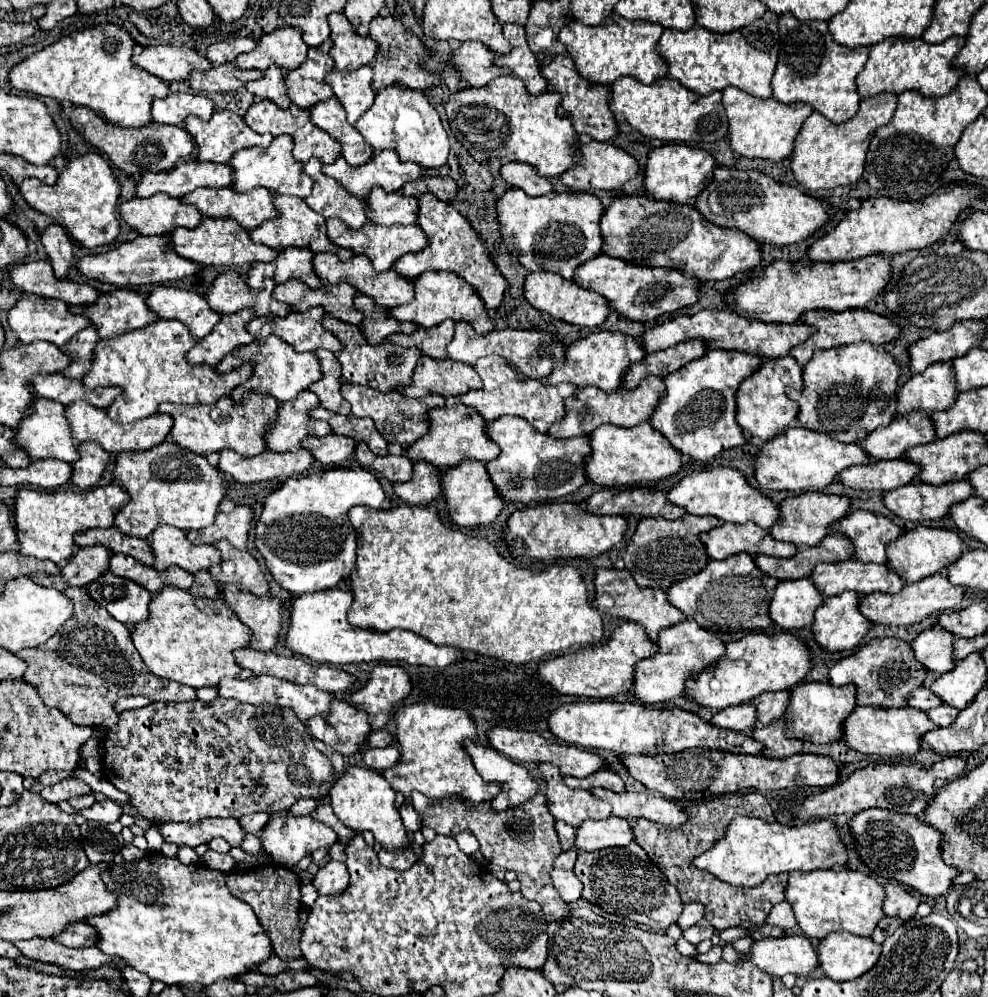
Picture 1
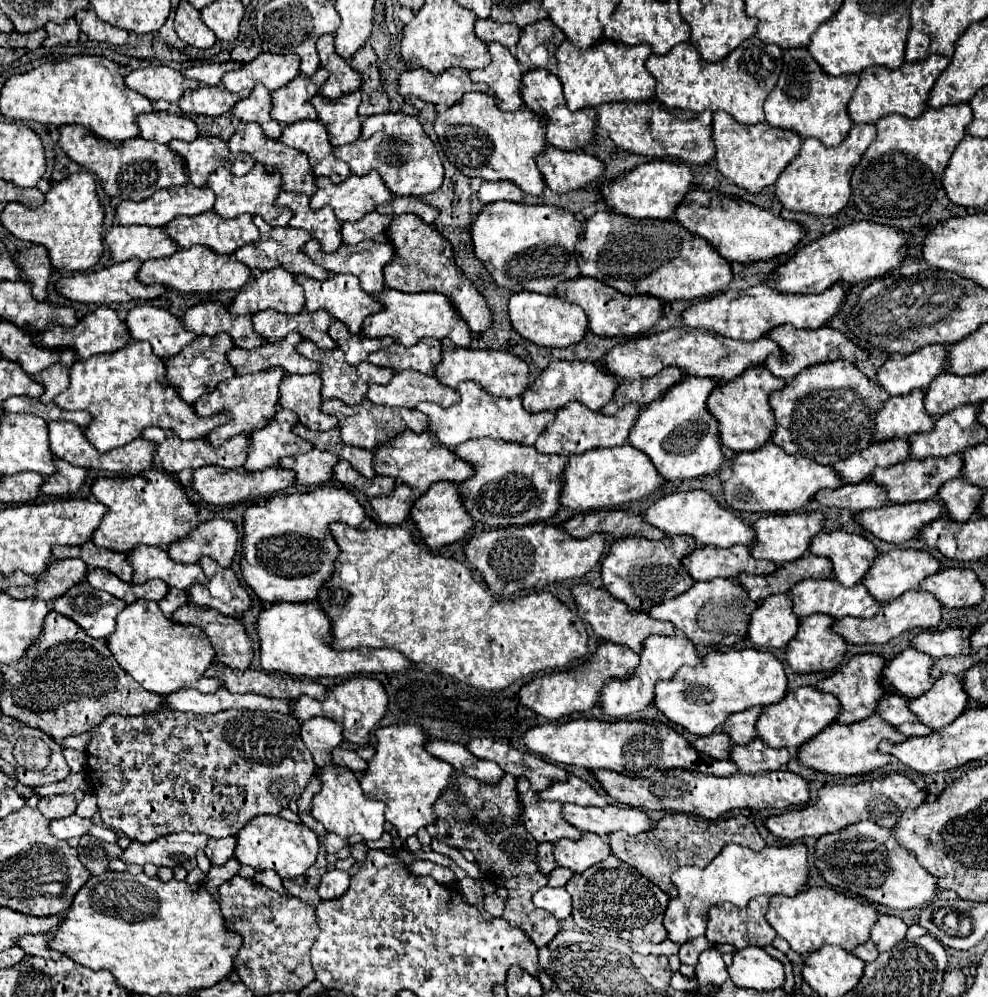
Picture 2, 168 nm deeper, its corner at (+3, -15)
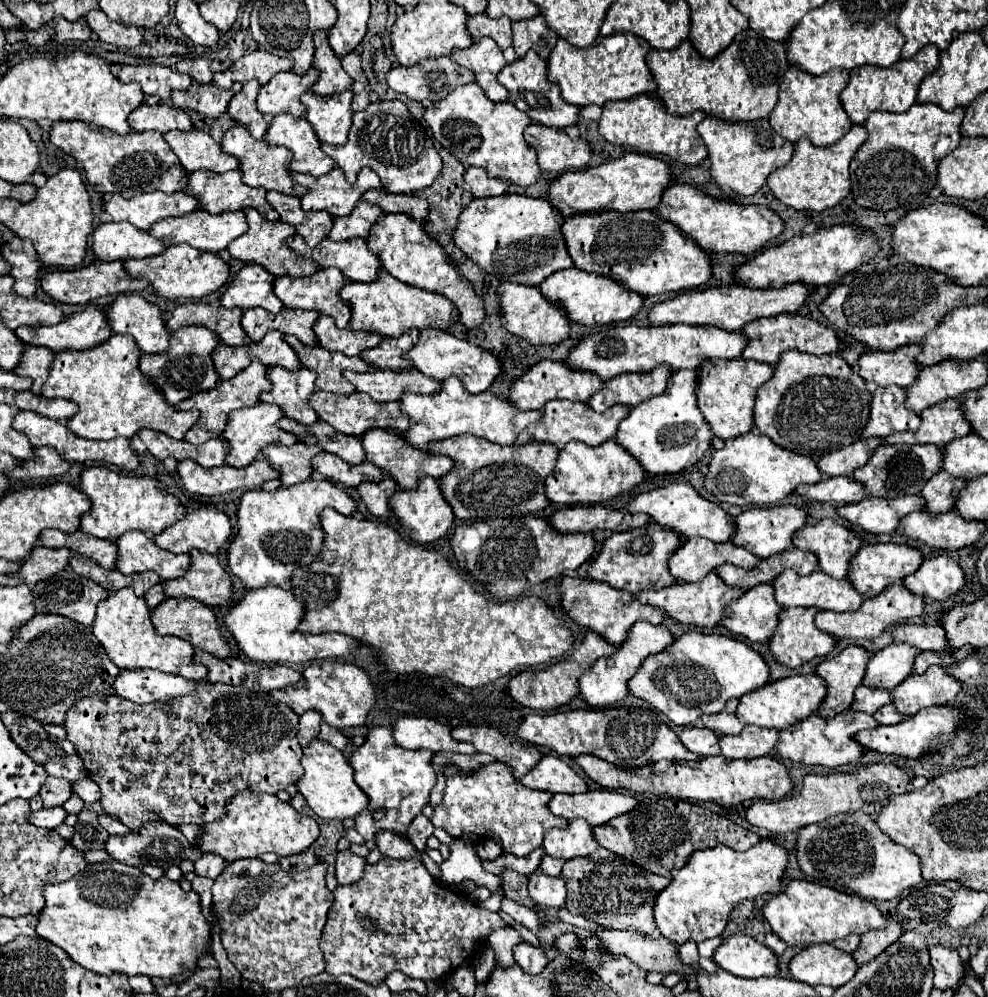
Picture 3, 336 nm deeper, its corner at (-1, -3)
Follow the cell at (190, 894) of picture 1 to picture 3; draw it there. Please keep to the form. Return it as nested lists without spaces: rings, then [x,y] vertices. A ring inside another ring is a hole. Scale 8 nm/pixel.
[[[105,860],[99,864],[89,864],[83,872],[79,872],[77,876],[73,876],[71,880],[59,882],[59,884],[45,884],[43,888],[43,896],[45,896],[45,906],[43,912],[39,912],[39,924],[37,924],[37,934],[39,938],[63,948],[77,964],[81,964],[83,968],[89,968],[93,972],[99,974],[127,974],[127,976],[159,976],[159,978],[171,978],[181,974],[187,968],[195,968],[197,966],[197,956],[205,954],[207,950],[207,940],[209,940],[209,924],[205,920],[205,916],[201,914],[201,906],[199,906],[199,896],[195,892],[183,892],[179,882],[171,882],[169,878],[161,878],[161,880],[151,880],[147,874],[135,874],[131,866],[121,864],[117,860]]]

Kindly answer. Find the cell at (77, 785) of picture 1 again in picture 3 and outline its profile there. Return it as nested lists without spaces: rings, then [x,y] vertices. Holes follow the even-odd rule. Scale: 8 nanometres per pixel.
[[[47,776],[47,780],[45,780],[39,796],[41,796],[45,808],[63,806],[69,800],[69,796],[71,796],[71,782],[63,780],[63,778]]]

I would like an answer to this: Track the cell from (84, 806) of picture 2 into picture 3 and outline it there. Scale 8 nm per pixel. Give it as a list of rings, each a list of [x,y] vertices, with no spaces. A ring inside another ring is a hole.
[[[83,778],[83,780],[77,780],[73,784],[73,792],[83,800],[83,802],[97,802],[99,800],[99,786],[91,780],[91,778]]]

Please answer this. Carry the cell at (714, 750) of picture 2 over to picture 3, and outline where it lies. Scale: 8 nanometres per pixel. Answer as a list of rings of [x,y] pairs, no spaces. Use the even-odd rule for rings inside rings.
[[[687,728],[679,734],[683,746],[699,756],[715,756],[719,754],[719,738],[715,732],[707,728]]]

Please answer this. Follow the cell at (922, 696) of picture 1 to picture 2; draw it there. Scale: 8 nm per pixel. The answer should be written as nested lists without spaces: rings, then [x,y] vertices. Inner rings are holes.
[[[899,694],[885,696],[879,702],[879,714],[885,722],[889,722],[893,726],[899,726],[905,722],[919,722],[919,716],[915,716],[909,708],[909,698],[899,696]]]

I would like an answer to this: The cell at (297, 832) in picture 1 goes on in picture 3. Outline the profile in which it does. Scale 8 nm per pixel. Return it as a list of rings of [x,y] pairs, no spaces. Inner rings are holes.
[[[237,792],[227,800],[227,812],[211,822],[201,826],[197,846],[201,854],[217,852],[227,862],[241,858],[259,858],[265,852],[273,852],[279,858],[305,852],[319,836],[319,826],[313,818],[299,814],[289,802],[281,802],[277,796],[261,792]]]

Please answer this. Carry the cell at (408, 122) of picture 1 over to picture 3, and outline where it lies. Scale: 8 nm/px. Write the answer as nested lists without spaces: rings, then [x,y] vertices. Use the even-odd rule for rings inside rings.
[[[399,100],[373,102],[365,110],[353,114],[351,132],[343,146],[321,146],[327,156],[341,168],[349,182],[353,182],[361,168],[371,168],[379,174],[381,186],[389,194],[411,194],[423,190],[435,182],[443,162],[433,148],[433,140],[427,128],[411,116],[407,106]]]

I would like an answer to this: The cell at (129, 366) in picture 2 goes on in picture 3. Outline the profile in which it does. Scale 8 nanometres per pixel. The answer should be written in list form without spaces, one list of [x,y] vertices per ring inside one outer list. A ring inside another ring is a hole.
[[[113,334],[91,350],[63,350],[55,354],[47,382],[41,394],[49,400],[67,398],[79,406],[79,412],[67,420],[69,430],[87,440],[113,440],[117,436],[131,438],[143,428],[163,432],[175,440],[183,440],[185,432],[195,424],[199,412],[179,412],[169,406],[155,384],[139,372],[139,348],[131,336]]]

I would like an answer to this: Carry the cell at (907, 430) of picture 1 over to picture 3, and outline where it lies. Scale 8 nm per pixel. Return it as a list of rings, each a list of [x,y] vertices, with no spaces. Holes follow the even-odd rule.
[[[879,438],[859,440],[847,448],[825,454],[823,458],[819,458],[817,468],[823,472],[823,476],[851,476],[853,470],[867,464],[871,452],[877,446],[879,446]]]

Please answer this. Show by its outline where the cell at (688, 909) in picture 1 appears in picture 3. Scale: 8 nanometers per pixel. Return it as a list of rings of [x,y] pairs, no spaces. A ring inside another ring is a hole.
[[[769,840],[755,844],[745,852],[737,852],[727,846],[693,852],[683,868],[671,872],[669,886],[655,898],[653,916],[657,930],[679,946],[689,938],[701,942],[705,938],[721,936],[731,910],[739,902],[765,894],[779,894],[785,866],[787,850]]]

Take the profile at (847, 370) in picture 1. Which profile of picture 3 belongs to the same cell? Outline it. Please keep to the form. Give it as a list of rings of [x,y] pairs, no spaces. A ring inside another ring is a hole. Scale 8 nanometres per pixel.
[[[787,350],[779,356],[771,380],[755,394],[753,422],[763,436],[781,448],[819,460],[823,454],[845,448],[861,438],[869,420],[869,402],[871,392],[867,384],[839,354],[813,356]]]

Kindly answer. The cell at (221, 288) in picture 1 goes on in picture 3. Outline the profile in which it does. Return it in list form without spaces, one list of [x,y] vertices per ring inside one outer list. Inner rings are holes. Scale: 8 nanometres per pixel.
[[[183,304],[175,308],[173,316],[167,320],[167,328],[175,332],[181,326],[205,326],[219,336],[219,342],[237,346],[247,342],[243,328],[239,328],[241,314],[239,308],[223,310],[223,306],[217,308],[213,304]]]

